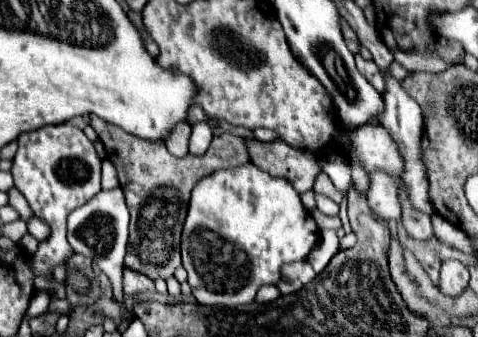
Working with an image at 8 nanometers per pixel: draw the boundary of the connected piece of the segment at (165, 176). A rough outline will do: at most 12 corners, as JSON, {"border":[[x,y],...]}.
{"border":[[94,114],[132,216],[124,266],[168,280],[182,266],[190,190],[250,162],[214,136],[176,158]]}

